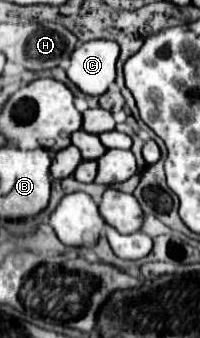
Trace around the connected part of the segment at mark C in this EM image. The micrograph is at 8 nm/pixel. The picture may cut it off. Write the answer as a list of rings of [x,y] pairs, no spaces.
[[[114,40],[84,42],[74,50],[66,74],[82,92],[100,96],[116,80],[118,54],[120,46]]]

